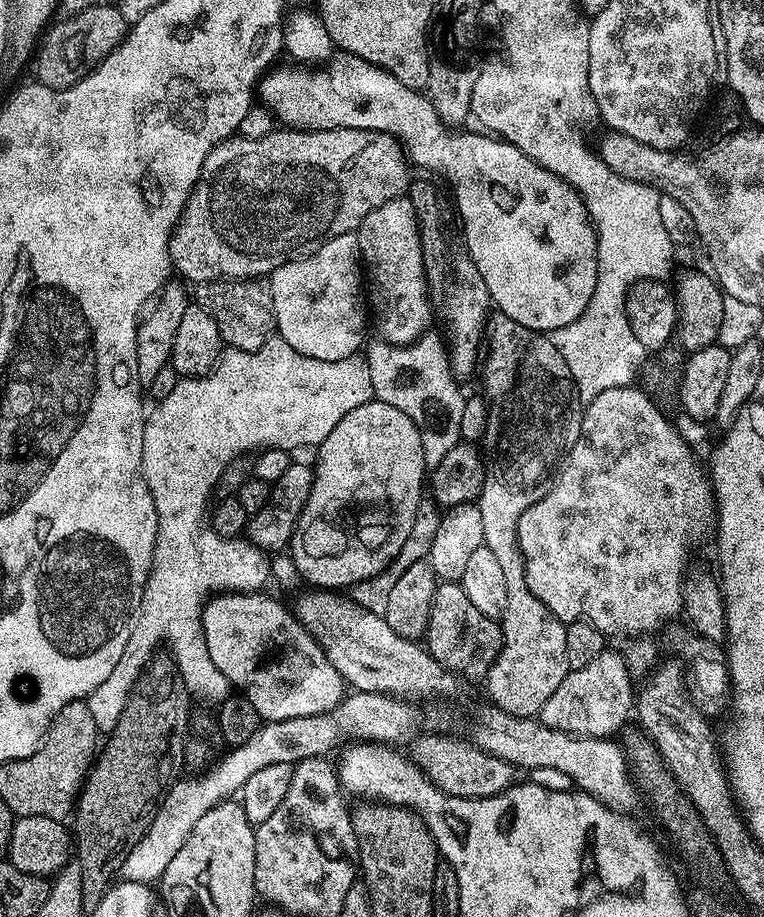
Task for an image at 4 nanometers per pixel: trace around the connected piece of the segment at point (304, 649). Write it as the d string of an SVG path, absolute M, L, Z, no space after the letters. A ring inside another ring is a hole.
M225 592L216 594L205 603L201 614L205 632L206 650L222 674L226 674L233 689L242 690L243 696L258 710L261 721L302 718L332 711L346 696L344 679L338 674L320 649L320 642L304 629L299 615L287 612L272 596L259 592Z

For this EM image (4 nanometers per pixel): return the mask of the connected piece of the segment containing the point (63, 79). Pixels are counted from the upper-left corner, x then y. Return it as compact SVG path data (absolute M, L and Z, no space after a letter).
M98 2L92 8L82 10L73 16L65 15L60 19L47 29L34 56L35 79L46 87L57 90L77 84L81 78L87 76L120 45L130 27L129 21L122 18L119 7L112 5L111 8L104 2Z

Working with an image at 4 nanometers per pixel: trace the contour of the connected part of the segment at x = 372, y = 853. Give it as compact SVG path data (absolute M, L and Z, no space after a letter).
M360 806L352 812L352 825L358 842L358 868L368 894L432 894L438 863L436 843L430 830L415 812L395 806Z

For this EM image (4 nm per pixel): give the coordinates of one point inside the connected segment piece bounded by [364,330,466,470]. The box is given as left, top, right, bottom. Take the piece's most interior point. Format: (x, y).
(416, 378)

